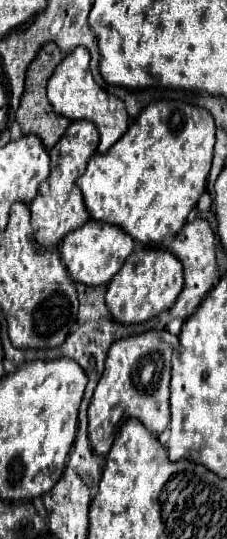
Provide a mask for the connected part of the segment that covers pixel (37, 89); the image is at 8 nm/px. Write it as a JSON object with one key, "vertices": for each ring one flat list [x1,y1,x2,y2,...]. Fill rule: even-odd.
{"vertices":[[47,43,47,45,43,45,43,47,39,49,37,57,35,57,35,59,31,61,31,65,27,67,25,93,23,93,23,97,21,97,21,105,19,105,19,109,17,109,17,123,21,125,21,131,23,131,25,135,29,135,29,133,39,135,39,137,43,139,43,145,45,145,47,149,51,149,51,147,63,137,65,129,67,129,69,123,71,123,67,117,63,117,63,115,59,115,59,113,53,111,51,103,47,101,47,91,45,91,47,81,49,81,53,69,61,63,63,57,65,57,63,51,61,51,55,43]]}

